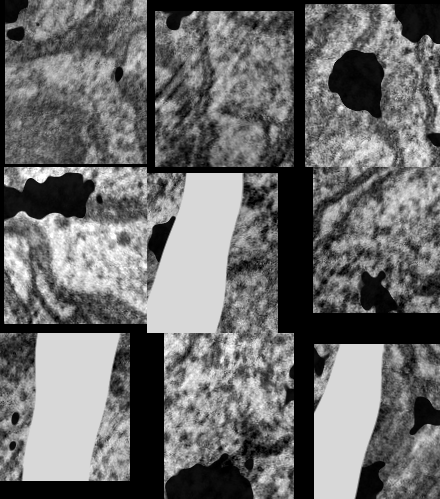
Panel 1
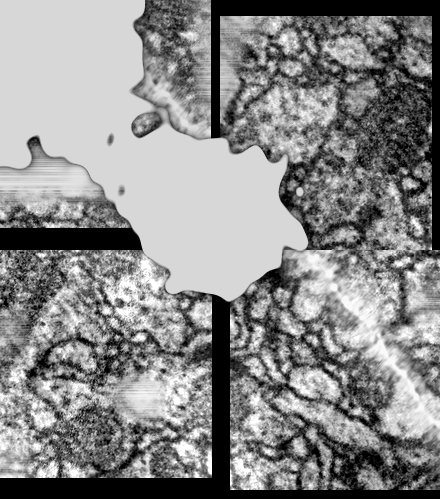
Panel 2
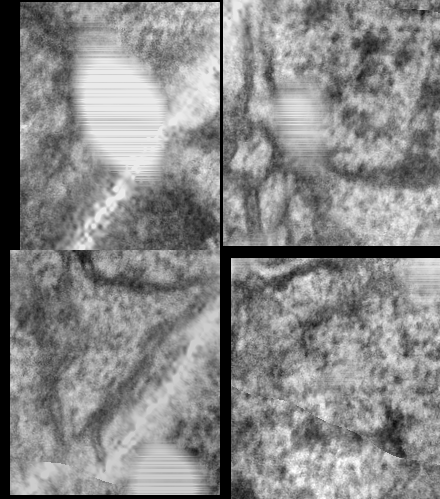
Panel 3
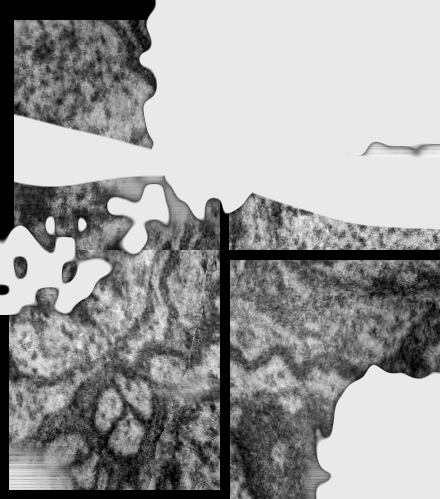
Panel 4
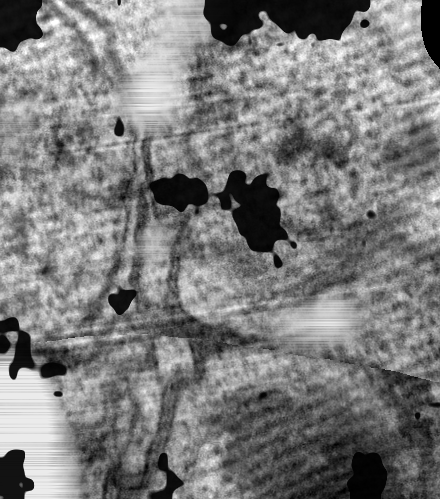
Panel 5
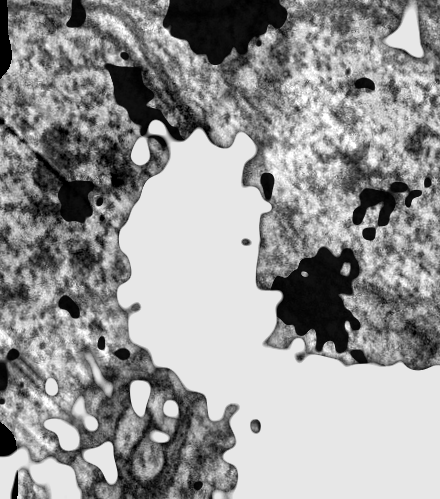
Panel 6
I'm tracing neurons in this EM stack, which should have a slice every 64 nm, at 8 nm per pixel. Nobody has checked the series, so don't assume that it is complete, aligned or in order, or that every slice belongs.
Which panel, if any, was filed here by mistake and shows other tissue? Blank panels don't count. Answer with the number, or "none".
2

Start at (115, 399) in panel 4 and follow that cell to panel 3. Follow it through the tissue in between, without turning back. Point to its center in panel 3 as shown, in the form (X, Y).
(298, 214)

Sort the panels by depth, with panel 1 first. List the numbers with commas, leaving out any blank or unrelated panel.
1, 5, 3, 6, 4

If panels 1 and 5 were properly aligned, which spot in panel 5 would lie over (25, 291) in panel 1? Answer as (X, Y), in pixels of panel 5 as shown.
(145, 437)

